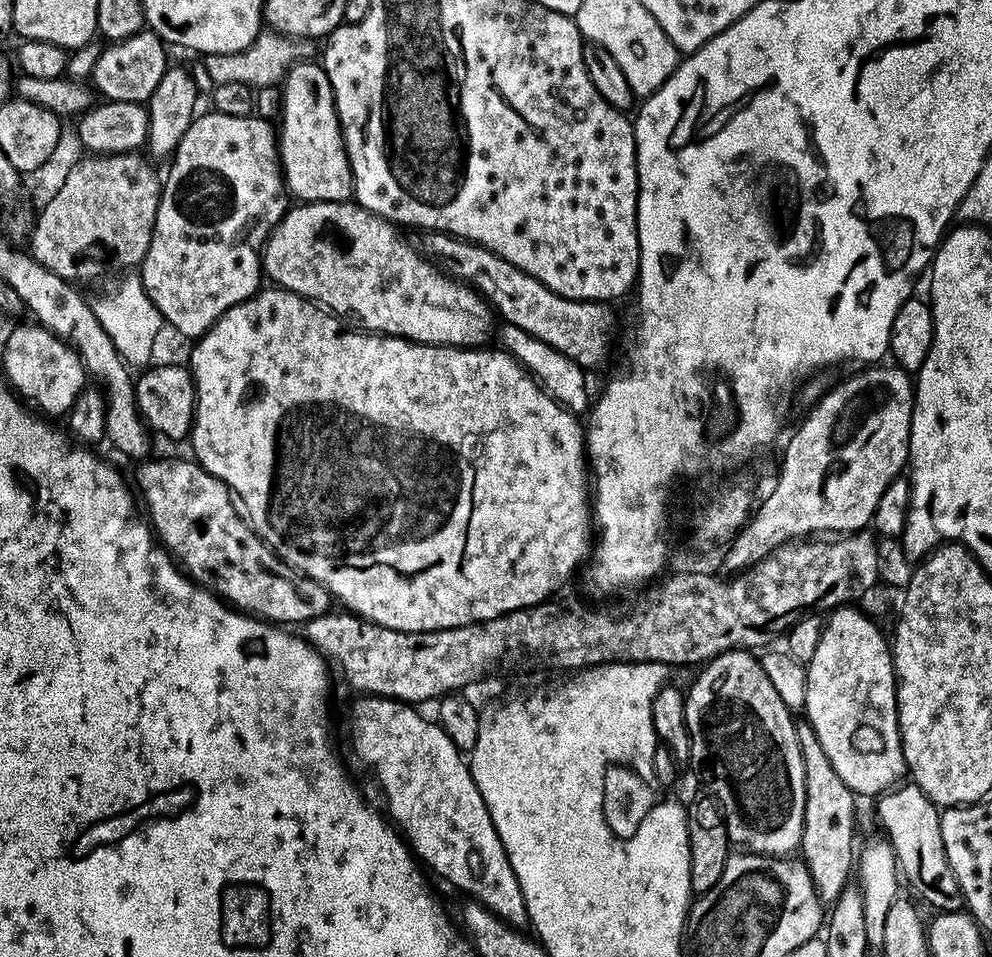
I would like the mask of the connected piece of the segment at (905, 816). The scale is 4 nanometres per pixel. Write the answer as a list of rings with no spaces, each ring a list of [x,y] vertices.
[[[911,782],[901,783],[885,791],[875,804],[876,812],[880,815],[880,824],[884,827],[883,835],[892,846],[897,867],[905,883],[909,883],[928,905],[936,908],[935,911],[961,911],[965,907],[964,895],[949,868],[946,846],[942,846],[941,809],[932,803],[917,784]]]

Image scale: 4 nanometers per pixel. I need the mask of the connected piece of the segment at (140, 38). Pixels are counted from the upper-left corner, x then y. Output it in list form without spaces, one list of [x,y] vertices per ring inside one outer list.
[[[143,30],[124,40],[109,43],[107,47],[101,51],[90,77],[95,91],[99,95],[101,92],[104,95],[101,97],[105,101],[117,100],[135,104],[147,102],[154,94],[154,89],[158,87],[158,82],[162,82],[162,74],[170,67],[170,60],[164,53],[166,51],[164,41],[155,32]]]

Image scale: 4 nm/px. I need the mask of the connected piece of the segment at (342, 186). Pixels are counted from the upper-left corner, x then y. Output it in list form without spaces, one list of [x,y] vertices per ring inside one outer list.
[[[299,62],[289,69],[282,81],[284,88],[284,109],[278,120],[278,147],[280,149],[280,167],[284,174],[284,183],[293,197],[300,202],[318,200],[338,200],[348,202],[353,199],[352,171],[348,161],[348,152],[344,149],[344,135],[340,129],[340,119],[336,113],[336,103],[332,93],[332,83],[323,67],[315,62]]]

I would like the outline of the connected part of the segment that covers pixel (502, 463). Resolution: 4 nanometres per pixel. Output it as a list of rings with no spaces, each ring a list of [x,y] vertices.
[[[279,286],[265,287],[238,306],[226,310],[226,314],[218,318],[216,325],[191,345],[190,371],[192,383],[196,386],[196,410],[192,418],[190,441],[192,440],[191,455],[196,463],[203,466],[214,478],[221,480],[226,487],[236,484],[236,488],[244,492],[241,500],[248,500],[248,505],[252,508],[249,516],[256,516],[256,521],[251,524],[251,527],[255,528],[257,534],[276,551],[277,556],[281,556],[291,568],[323,584],[328,589],[329,597],[336,599],[337,596],[344,603],[341,605],[347,611],[361,616],[364,620],[372,620],[378,626],[403,632],[433,632],[443,628],[480,624],[483,620],[498,618],[519,608],[532,608],[535,604],[551,601],[555,597],[552,595],[575,574],[576,567],[580,563],[583,565],[589,559],[594,547],[594,517],[590,507],[590,464],[586,459],[585,425],[581,421],[579,424],[576,421],[579,419],[567,408],[560,407],[560,403],[540,387],[532,373],[523,368],[513,356],[509,356],[507,351],[484,352],[488,350],[454,348],[446,344],[419,344],[413,340],[404,340],[400,336],[373,334],[367,330],[347,332],[340,324],[343,324],[341,317],[333,314],[329,309]]]

